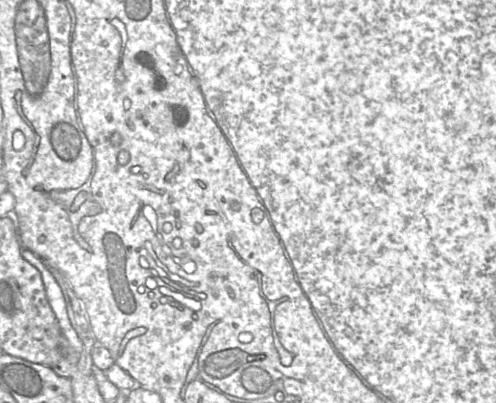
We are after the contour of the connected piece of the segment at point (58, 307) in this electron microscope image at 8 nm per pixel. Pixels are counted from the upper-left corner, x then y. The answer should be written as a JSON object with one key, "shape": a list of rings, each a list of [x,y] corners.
{"shape":[[[22,247],[21,255],[40,272],[49,305],[57,318],[62,334],[67,339],[70,348],[75,353],[80,354],[83,345],[68,318],[66,301],[61,286],[30,250]]]}

